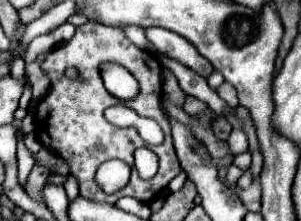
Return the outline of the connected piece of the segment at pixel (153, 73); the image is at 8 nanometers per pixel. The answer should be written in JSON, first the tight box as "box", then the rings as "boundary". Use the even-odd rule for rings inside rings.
{"box":[34,22,180,204],"boundary":[[[86,22],[76,28],[76,34],[68,42],[58,44],[56,48],[52,48],[46,54],[46,58],[42,62],[42,70],[50,78],[50,90],[36,106],[34,116],[38,122],[36,122],[34,134],[42,146],[46,146],[48,150],[52,150],[54,154],[58,154],[60,158],[64,158],[68,162],[70,172],[78,178],[80,196],[96,200],[96,202],[106,202],[106,204],[114,204],[122,196],[132,196],[140,202],[150,202],[152,198],[160,196],[162,190],[168,186],[168,182],[180,172],[180,164],[178,164],[178,158],[176,158],[176,152],[172,146],[170,120],[162,108],[162,98],[160,98],[162,96],[162,76],[160,76],[162,66],[160,66],[158,58],[154,54],[134,46],[120,28],[110,28],[110,26]],[[102,62],[116,62],[116,64],[122,64],[124,68],[128,68],[130,74],[140,84],[138,96],[132,100],[120,100],[120,98],[112,96],[104,88],[102,78],[100,78],[100,64]],[[70,66],[78,70],[78,78],[68,78],[64,74],[64,68],[70,68]],[[112,104],[124,104],[124,106],[136,110],[138,116],[158,120],[158,124],[166,136],[164,142],[160,146],[146,144],[140,138],[136,128],[118,128],[118,126],[112,126],[110,122],[106,122],[104,110]],[[142,146],[150,148],[160,160],[158,172],[150,180],[142,180],[134,168],[134,150],[142,148]],[[112,158],[124,160],[132,168],[132,176],[130,176],[130,182],[126,184],[126,188],[108,196],[96,186],[94,174],[102,162],[112,160]]]}

